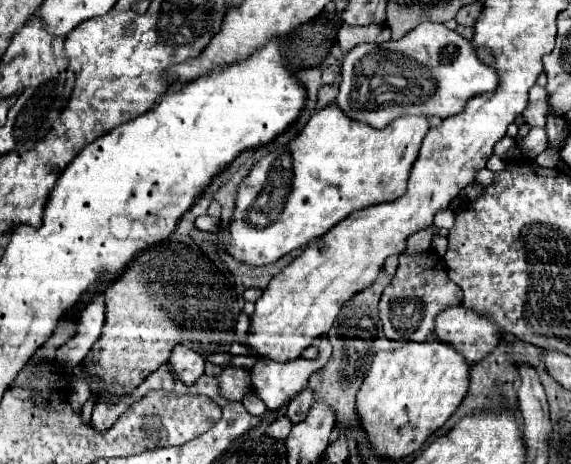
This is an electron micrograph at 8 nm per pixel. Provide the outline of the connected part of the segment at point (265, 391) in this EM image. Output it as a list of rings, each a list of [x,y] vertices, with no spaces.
[[[321,337],[317,339],[317,349],[319,349],[319,357],[317,359],[308,360],[300,357],[300,359],[295,359],[295,361],[289,361],[289,363],[263,363],[259,361],[253,371],[251,371],[251,383],[253,383],[253,389],[255,393],[261,397],[261,401],[267,405],[269,411],[279,411],[283,407],[287,407],[309,383],[310,376],[323,369],[327,359],[331,357],[331,345],[329,345],[329,339],[327,337]]]

